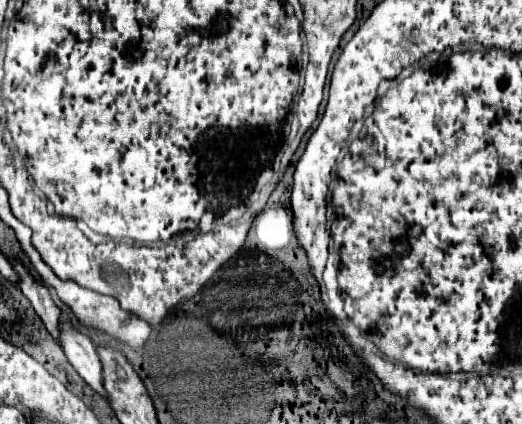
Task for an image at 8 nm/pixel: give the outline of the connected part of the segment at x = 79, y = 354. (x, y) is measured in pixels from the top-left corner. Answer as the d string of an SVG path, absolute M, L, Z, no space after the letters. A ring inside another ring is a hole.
M65 320L61 326L61 346L71 362L71 366L79 372L79 376L103 398L107 398L107 392L103 388L103 368L97 350L93 348L89 336L85 336L79 330L73 330L69 322Z

